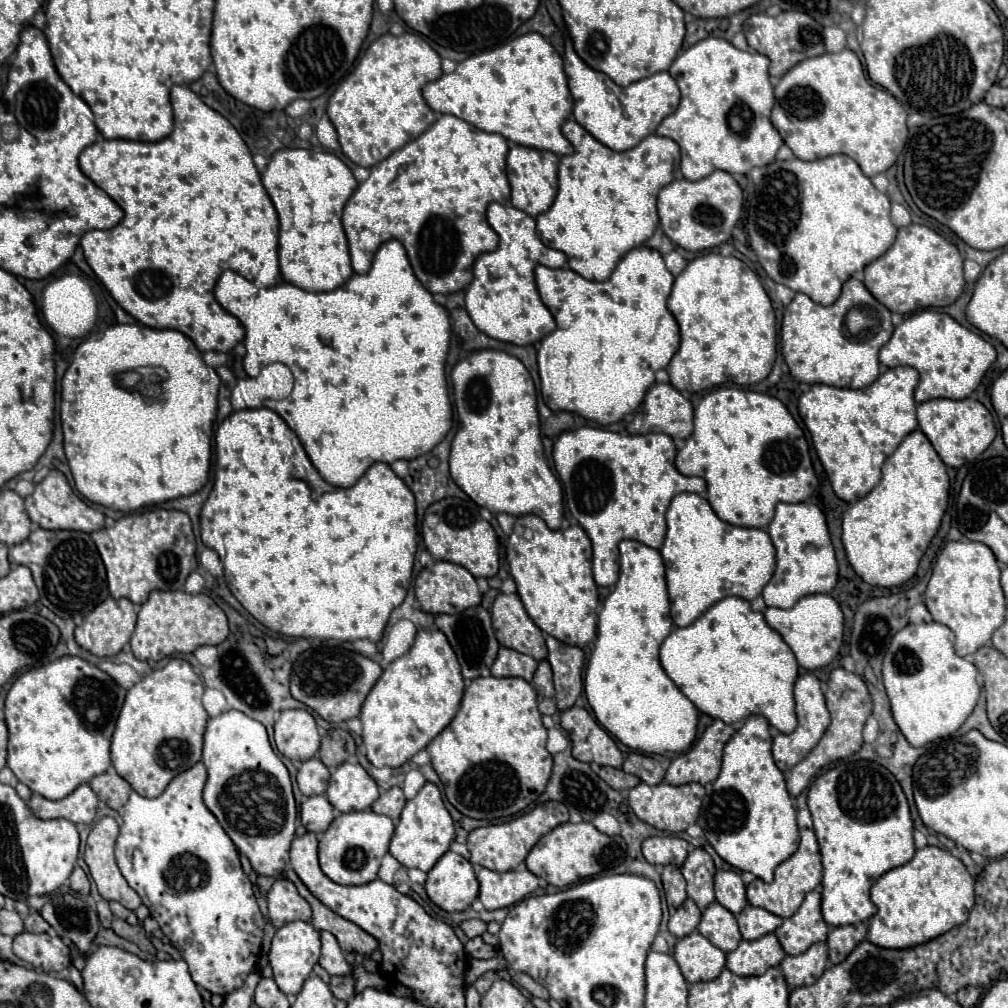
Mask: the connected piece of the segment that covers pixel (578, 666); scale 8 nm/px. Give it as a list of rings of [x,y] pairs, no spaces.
[[[545,635],[547,641],[547,649],[549,649],[549,657],[547,661],[553,667],[553,684],[557,691],[557,708],[565,711],[569,707],[573,707],[575,699],[579,697],[581,689],[583,689],[583,679],[581,679],[581,671],[583,671],[583,651],[579,647],[567,645],[557,641],[551,635]]]

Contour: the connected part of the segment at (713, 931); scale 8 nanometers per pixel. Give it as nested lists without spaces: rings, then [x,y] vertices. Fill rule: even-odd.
[[[711,903],[703,911],[697,931],[701,935],[705,935],[715,947],[719,947],[725,953],[733,951],[741,941],[741,933],[739,933],[735,915],[719,903]]]

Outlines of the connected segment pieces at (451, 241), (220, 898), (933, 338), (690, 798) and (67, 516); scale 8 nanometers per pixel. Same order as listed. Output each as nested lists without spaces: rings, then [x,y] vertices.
[[[441,115],[425,133],[421,133],[417,139],[409,141],[405,147],[397,149],[393,155],[389,155],[387,159],[383,159],[381,163],[377,163],[375,167],[371,167],[371,175],[367,181],[363,181],[357,191],[351,195],[351,199],[347,201],[345,205],[345,211],[342,214],[343,229],[345,229],[345,235],[347,237],[351,263],[353,263],[353,269],[355,273],[367,273],[369,267],[371,267],[371,259],[373,255],[377,253],[381,241],[387,241],[387,239],[397,239],[403,243],[403,247],[407,249],[407,255],[409,255],[409,261],[413,265],[413,271],[415,271],[415,277],[425,285],[425,289],[429,293],[455,293],[455,291],[461,291],[465,289],[471,279],[473,279],[473,263],[477,259],[477,255],[481,253],[487,253],[487,251],[495,251],[497,245],[499,245],[499,235],[491,229],[491,225],[487,223],[487,205],[497,201],[497,203],[509,203],[509,197],[511,197],[511,189],[509,189],[509,181],[507,181],[507,171],[505,171],[505,157],[507,157],[507,151],[509,151],[509,145],[507,145],[507,139],[503,135],[497,135],[497,133],[485,133],[473,125],[469,125],[467,121],[455,117],[455,115]]]
[[[197,763],[179,773],[155,799],[141,797],[131,787],[133,793],[123,807],[123,823],[119,826],[113,855],[127,883],[139,893],[151,917],[159,923],[165,937],[169,937],[171,945],[189,965],[193,981],[211,993],[227,995],[239,989],[257,965],[265,919],[259,911],[251,881],[241,869],[239,853],[233,847],[233,841],[225,835],[219,821],[201,799],[205,781],[207,769],[203,763]]]
[[[923,309],[909,315],[899,327],[895,327],[891,339],[881,347],[879,361],[887,367],[911,365],[919,371],[921,383],[915,389],[915,401],[923,403],[935,397],[965,399],[981,383],[985,371],[995,361],[997,353],[989,341],[981,335],[965,329],[947,313],[935,309]]]
[[[639,783],[637,787],[633,787],[629,791],[627,799],[629,799],[631,809],[635,811],[635,815],[641,821],[645,821],[645,823],[649,823],[661,831],[679,833],[697,821],[703,797],[705,797],[705,789],[699,783],[687,783],[687,785],[679,785],[679,787],[669,785],[669,783],[659,783],[655,787],[651,787],[647,783]]]
[[[51,469],[51,473],[35,485],[35,491],[25,497],[25,511],[29,519],[43,527],[43,529],[69,529],[69,531],[83,531],[83,533],[93,533],[97,529],[103,529],[105,525],[105,515],[89,505],[85,505],[71,489],[67,477],[59,469]]]

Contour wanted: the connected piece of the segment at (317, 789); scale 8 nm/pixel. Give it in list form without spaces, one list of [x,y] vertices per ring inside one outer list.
[[[317,757],[303,761],[297,773],[297,785],[303,795],[321,795],[325,793],[327,783],[329,783],[329,771]]]

